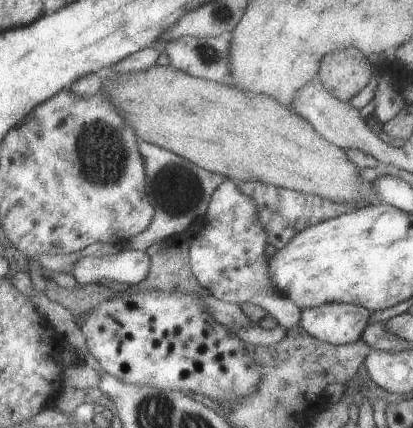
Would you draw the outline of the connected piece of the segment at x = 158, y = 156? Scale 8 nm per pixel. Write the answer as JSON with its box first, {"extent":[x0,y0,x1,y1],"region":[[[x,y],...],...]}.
{"extent":[124,140,231,251],"region":[[[139,140],[139,146],[148,172],[148,195],[156,208],[156,216],[143,233],[125,242],[124,246],[133,250],[146,251],[156,242],[188,232],[200,218],[207,214],[214,192],[225,181],[231,180],[224,174],[197,166],[165,147],[141,140]]]}

